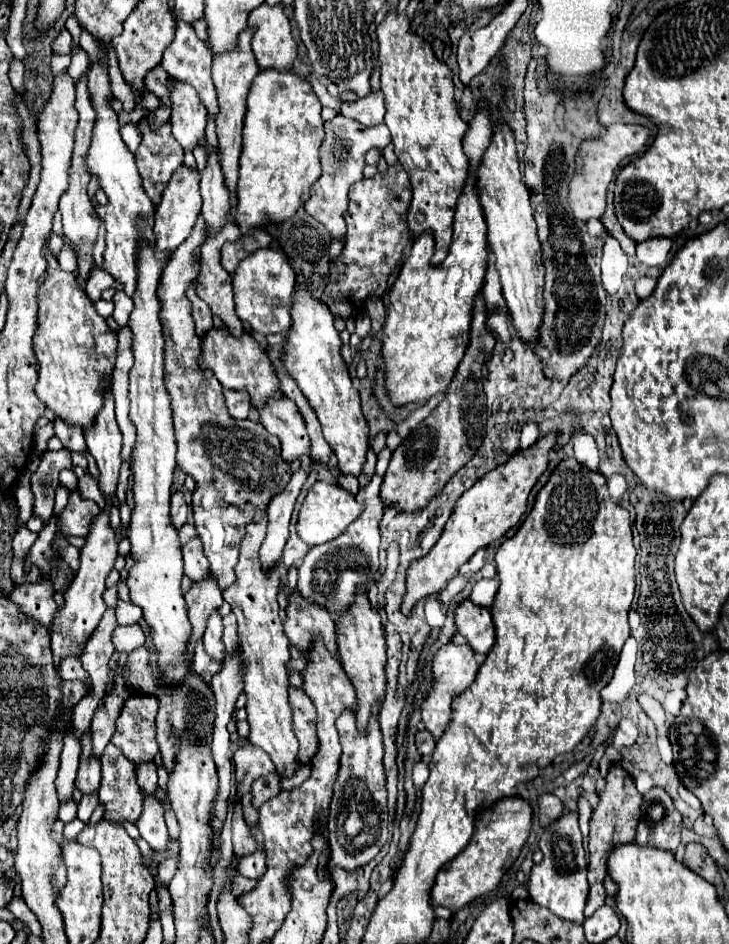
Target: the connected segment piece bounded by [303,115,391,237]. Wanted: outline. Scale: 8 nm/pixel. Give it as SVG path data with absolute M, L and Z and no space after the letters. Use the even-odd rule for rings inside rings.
M337 115L333 121L325 123L325 141L321 145L321 177L311 185L311 197L303 205L307 213L311 213L319 223L323 223L331 237L343 237L345 235L345 221L343 213L347 211L347 193L349 187L363 179L363 167L365 167L365 153L371 147L385 147L379 143L391 143L391 133L385 123L379 123L375 127L365 127L353 119L347 119L343 115Z

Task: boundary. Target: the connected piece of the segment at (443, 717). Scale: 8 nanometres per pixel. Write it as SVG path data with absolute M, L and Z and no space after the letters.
M447 643L435 651L435 655L433 655L433 687L429 689L429 693L421 705L421 721L425 723L425 729L435 739L439 739L443 735L445 727L451 721L451 699L461 695L475 681L477 671L479 671L479 663L475 659L475 653L467 645Z

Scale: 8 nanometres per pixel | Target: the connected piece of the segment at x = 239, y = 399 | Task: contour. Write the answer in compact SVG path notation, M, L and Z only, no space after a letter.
M223 391L227 411L233 419L247 419L251 413L251 401L247 401L247 393L235 393L235 391Z

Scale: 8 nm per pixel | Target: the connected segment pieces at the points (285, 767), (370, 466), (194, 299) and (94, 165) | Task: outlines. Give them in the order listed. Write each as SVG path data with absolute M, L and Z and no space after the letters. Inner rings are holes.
M257 513L255 521L247 527L247 533L241 541L241 551L239 551L239 561L235 565L235 581L223 591L223 599L227 603L231 603L233 613L239 621L239 645L241 645L241 661L245 665L243 669L243 691L247 695L247 721L251 727L249 733L249 741L257 747L261 747L271 761L277 767L277 773L281 773L283 777L291 777L297 771L297 737L293 733L291 727L291 707L289 707L289 681L287 681L287 659L289 655L289 641L287 635L283 631L283 621L279 617L279 605L277 605L277 591L279 591L279 567L275 565L275 569L271 569L271 573L267 573L267 569L263 569L261 561L259 561L259 547L265 539L265 529L267 529L267 513Z
M369 445L369 451L367 451L367 461L365 461L365 465L363 465L363 473L359 475L359 483L361 485L365 485L365 481L369 481L371 479L371 475L375 473L375 451L371 449L371 445Z
M189 285L187 287L187 299L191 301L191 317L195 321L195 329L197 329L197 335L203 337L211 327L211 309L207 309L207 303L203 303L197 293L195 293L195 285Z
M101 57L97 63L91 65L91 73L87 73L87 87L91 87L91 103L97 113L97 121L93 127L91 147L87 151L87 171L89 175L97 177L101 189L107 193L109 203L97 205L97 217L105 225L105 251L103 251L103 271L111 273L115 281L121 281L125 285L125 293L131 297L137 285L137 271L135 271L135 259L137 259L137 247L139 239L145 237L151 241L153 237L153 203L147 197L147 193L141 187L141 177L135 165L133 153L127 149L125 141L119 135L119 121L117 113L111 107L111 85L109 85L109 73L107 73L107 57ZM143 219L143 225L137 227L137 221Z

